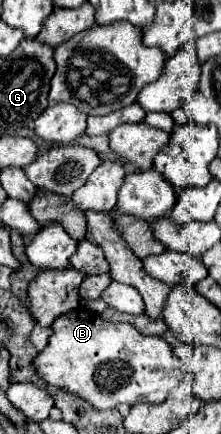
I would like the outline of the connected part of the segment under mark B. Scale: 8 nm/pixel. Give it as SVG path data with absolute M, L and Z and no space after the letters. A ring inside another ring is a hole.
M76 309L52 323L52 337L44 351L32 361L38 377L86 399L98 409L118 409L120 405L162 403L184 375L184 363L160 337L144 337L128 323L108 323L98 313Z

